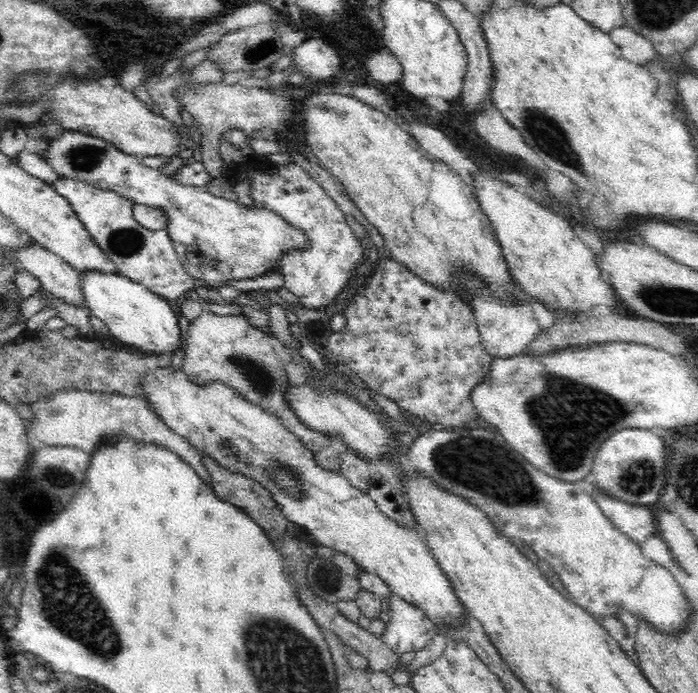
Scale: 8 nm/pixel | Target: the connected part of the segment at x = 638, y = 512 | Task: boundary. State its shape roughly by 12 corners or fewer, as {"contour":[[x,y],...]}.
{"contour":[[604,494],[593,499],[612,525],[636,544],[658,534],[644,505]]}

